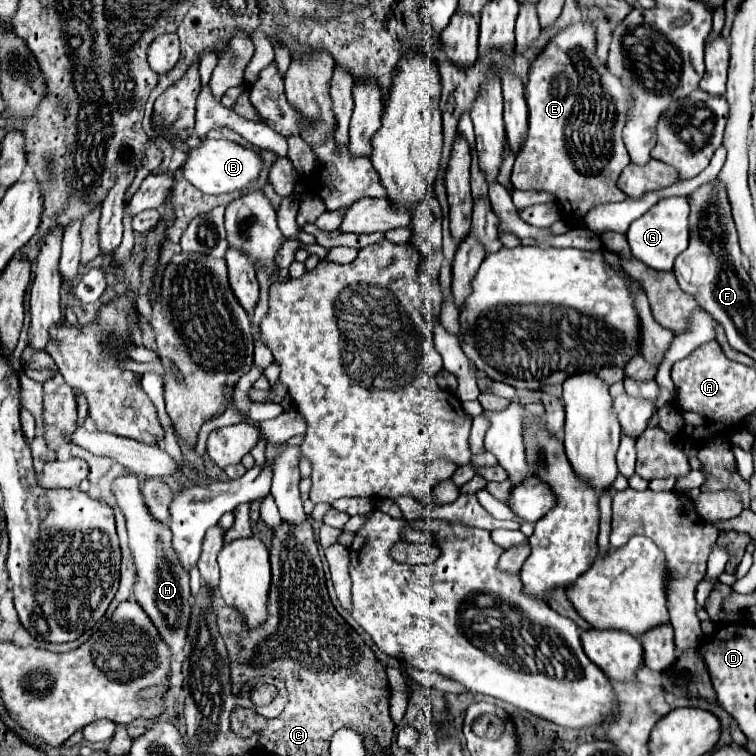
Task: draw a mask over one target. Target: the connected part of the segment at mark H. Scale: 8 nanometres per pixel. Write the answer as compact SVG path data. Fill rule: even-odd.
M127 474L123 478L117 478L115 484L113 484L113 494L119 502L119 508L123 510L125 518L127 518L127 532L129 532L129 546L131 546L131 552L133 552L133 558L135 558L135 564L137 564L137 574L139 574L139 582L135 586L135 596L137 596L137 602L139 606L145 610L145 614L151 618L153 626L157 628L161 640L169 646L171 650L171 670L169 670L169 676L173 676L173 672L179 672L181 670L181 664L177 664L177 654L183 650L185 642L187 642L187 624L189 624L189 616L191 616L191 610L189 610L189 574L185 574L185 570L181 570L181 566L177 566L177 558L173 554L173 548L171 548L171 534L169 534L169 528L167 526L161 526L159 522L153 522L153 518L147 514L145 510L145 502L141 498L141 492L137 488L137 476L133 474Z

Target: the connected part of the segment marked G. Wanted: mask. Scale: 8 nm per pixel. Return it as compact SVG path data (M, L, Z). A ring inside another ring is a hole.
M685 196L661 198L649 212L631 222L627 232L627 242L637 260L655 270L673 270L677 254L681 254L689 244L689 202Z

